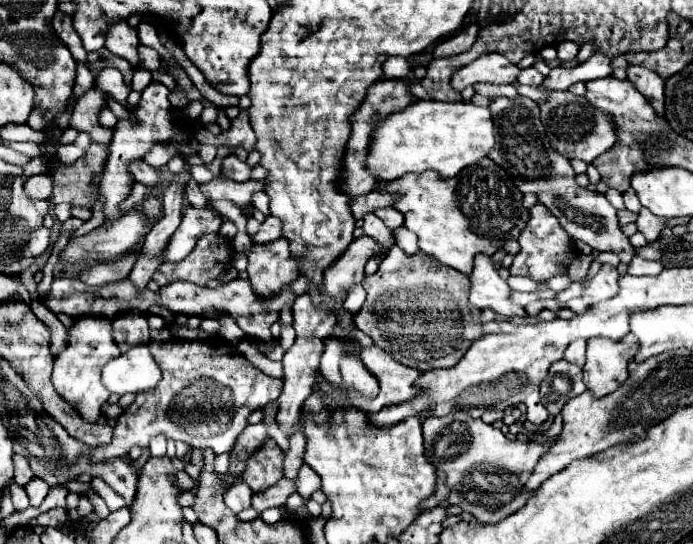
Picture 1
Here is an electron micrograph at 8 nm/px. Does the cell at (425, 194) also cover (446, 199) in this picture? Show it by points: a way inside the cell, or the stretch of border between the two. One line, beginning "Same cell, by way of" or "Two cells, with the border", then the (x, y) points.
Same cell, by way of (435, 199)

